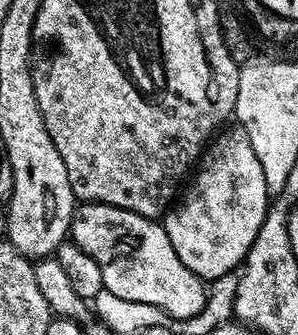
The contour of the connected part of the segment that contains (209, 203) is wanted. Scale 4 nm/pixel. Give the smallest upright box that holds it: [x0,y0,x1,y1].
[161,127,269,283]

